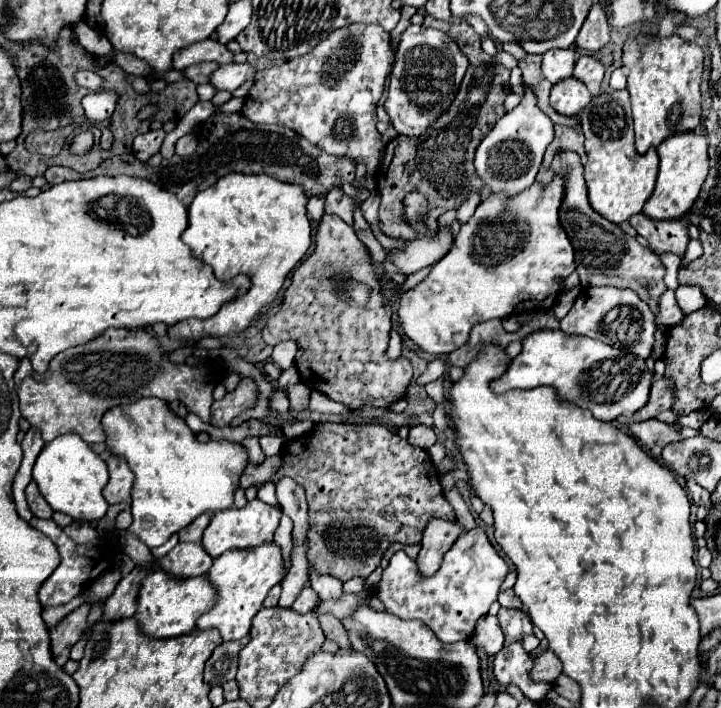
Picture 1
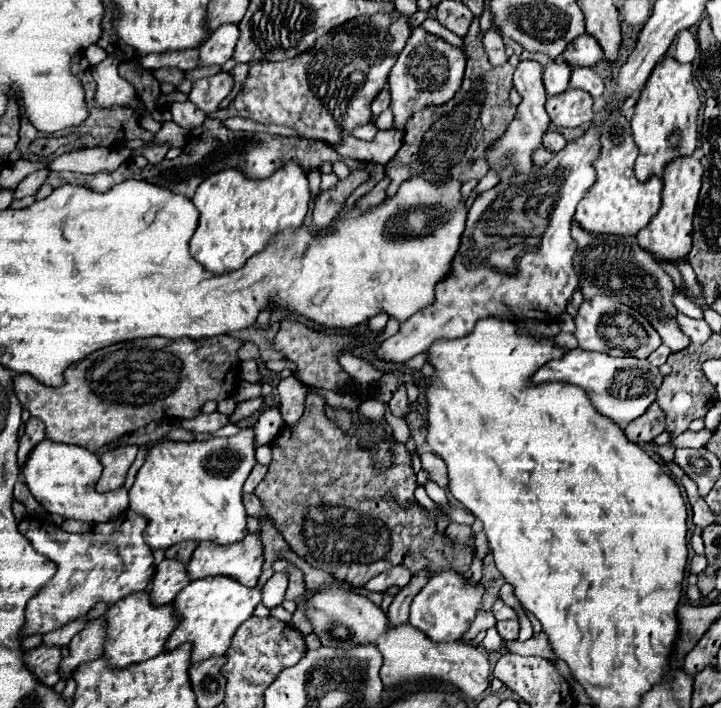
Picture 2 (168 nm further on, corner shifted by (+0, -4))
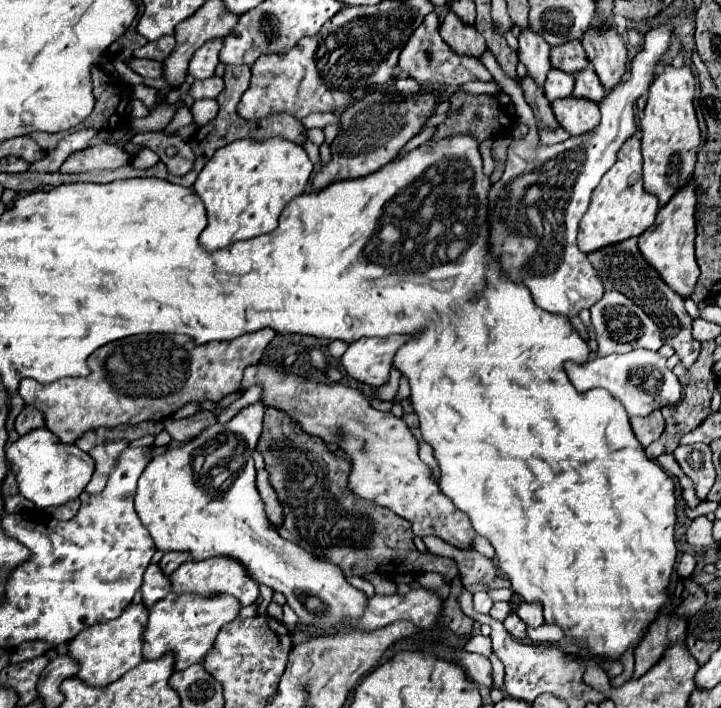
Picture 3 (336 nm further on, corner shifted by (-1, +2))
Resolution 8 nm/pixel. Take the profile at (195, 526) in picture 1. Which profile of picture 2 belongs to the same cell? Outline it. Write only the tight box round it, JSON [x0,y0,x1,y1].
[165,541,197,563]

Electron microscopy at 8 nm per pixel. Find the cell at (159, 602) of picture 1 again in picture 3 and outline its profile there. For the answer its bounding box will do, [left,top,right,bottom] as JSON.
[68,605,148,687]

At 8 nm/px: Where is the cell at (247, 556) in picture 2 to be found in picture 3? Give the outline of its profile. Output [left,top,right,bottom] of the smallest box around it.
[170,559,258,607]

